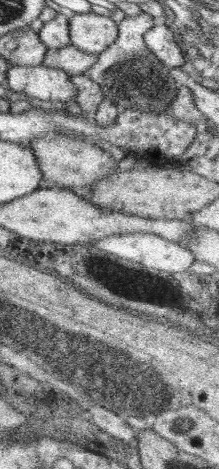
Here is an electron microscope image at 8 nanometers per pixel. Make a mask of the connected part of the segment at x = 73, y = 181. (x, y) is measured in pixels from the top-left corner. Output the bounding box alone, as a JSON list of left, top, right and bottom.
[29,135,118,188]

